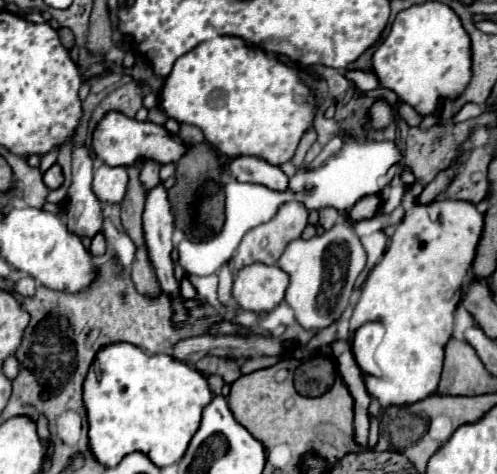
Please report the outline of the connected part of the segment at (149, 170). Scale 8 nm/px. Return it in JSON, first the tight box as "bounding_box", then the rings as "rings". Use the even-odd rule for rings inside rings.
{"bounding_box":[140,159,160,189],"rings":[[[148,159],[146,165],[144,165],[144,169],[142,169],[142,173],[140,173],[140,179],[142,179],[142,183],[144,183],[146,189],[152,189],[156,183],[160,183],[158,171],[160,171],[160,163]]]}

